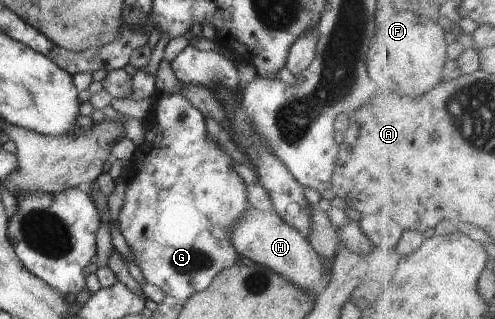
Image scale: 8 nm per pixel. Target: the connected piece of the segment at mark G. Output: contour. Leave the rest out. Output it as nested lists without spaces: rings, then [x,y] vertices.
[[[180,93],[154,97],[146,107],[153,109],[154,126],[146,129],[142,144],[128,154],[127,189],[117,226],[145,282],[185,302],[194,293],[205,291],[212,279],[222,269],[234,265],[241,255],[232,244],[231,232],[243,213],[251,207],[247,184],[236,173],[234,160],[222,150],[219,140],[209,137],[205,116],[187,98]]]

